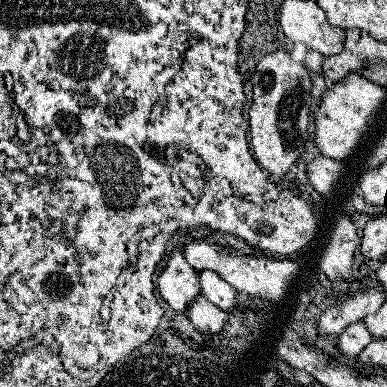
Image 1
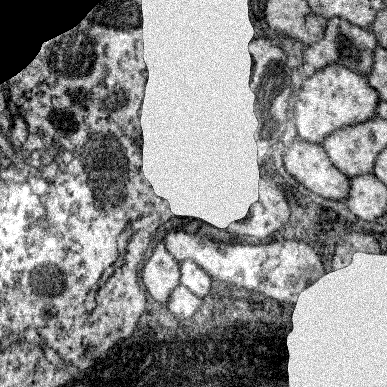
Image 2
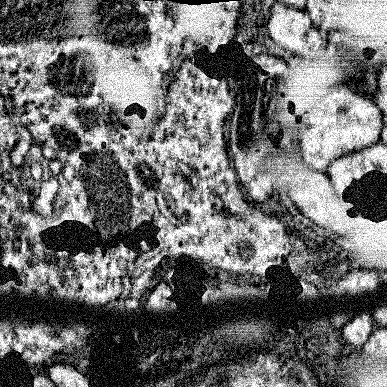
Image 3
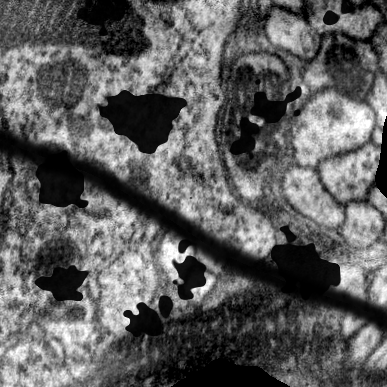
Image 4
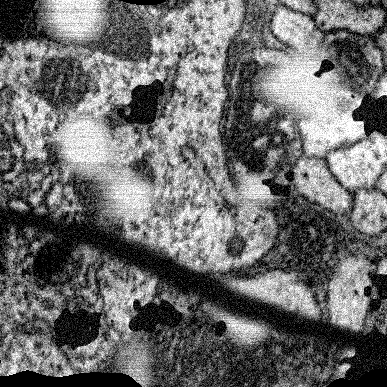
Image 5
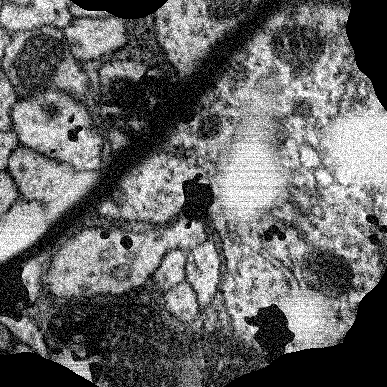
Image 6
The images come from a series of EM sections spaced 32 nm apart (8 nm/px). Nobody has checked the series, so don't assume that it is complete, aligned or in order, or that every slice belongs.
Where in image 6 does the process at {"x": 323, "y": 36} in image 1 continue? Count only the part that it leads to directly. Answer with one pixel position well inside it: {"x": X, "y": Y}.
{"x": 91, "y": 35}

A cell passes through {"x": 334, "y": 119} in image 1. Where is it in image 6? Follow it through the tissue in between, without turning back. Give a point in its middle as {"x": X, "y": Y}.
{"x": 60, "y": 129}

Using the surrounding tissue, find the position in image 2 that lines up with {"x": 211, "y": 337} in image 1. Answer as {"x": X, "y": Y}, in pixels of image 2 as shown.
{"x": 182, "y": 319}

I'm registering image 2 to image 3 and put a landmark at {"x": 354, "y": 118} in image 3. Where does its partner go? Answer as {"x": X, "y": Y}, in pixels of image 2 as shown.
{"x": 353, "y": 98}

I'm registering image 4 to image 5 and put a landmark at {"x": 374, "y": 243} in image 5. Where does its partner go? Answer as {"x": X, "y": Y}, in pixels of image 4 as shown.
{"x": 367, "y": 257}

